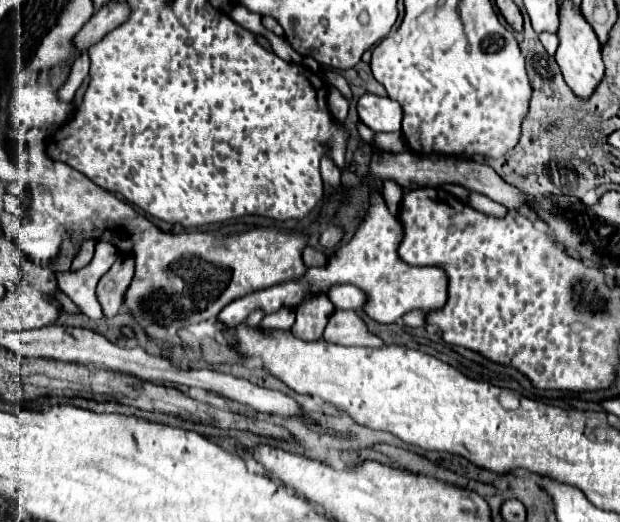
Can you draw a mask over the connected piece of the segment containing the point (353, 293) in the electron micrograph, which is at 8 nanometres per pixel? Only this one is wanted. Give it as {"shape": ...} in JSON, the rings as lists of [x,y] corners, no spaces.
{"shape":[[[349,284],[333,286],[328,295],[335,309],[359,309],[365,301],[363,291],[359,291],[357,287],[349,287]]]}

